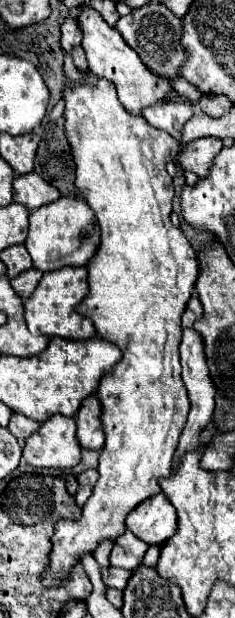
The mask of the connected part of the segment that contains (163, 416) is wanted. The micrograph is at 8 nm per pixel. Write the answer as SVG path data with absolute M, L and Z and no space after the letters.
M91 70L81 72L87 80L83 82L65 82L65 90L63 90L63 102L65 102L65 136L67 142L71 144L71 158L75 160L75 186L77 190L83 194L85 202L89 204L89 208L93 208L97 222L99 222L99 230L101 230L101 244L95 252L95 256L89 260L87 264L87 272L89 272L89 294L87 298L77 306L77 312L83 314L85 318L89 318L97 330L97 334L113 344L117 344L123 352L123 360L101 380L99 390L97 390L97 398L103 406L103 432L105 432L105 446L101 450L99 456L99 480L93 486L93 494L89 496L89 500L83 506L83 516L79 520L59 520L55 524L55 534L51 538L53 542L53 552L51 552L51 568L47 570L45 578L43 578L43 586L57 586L63 578L69 576L69 570L73 568L75 562L79 562L79 558L85 552L93 552L97 548L97 544L105 538L115 540L117 536L121 536L125 532L125 516L145 498L155 496L161 492L159 488L159 480L171 476L171 460L175 456L175 448L179 444L179 432L183 432L185 422L187 422L187 412L189 412L189 398L187 398L187 390L183 388L181 382L181 364L179 364L179 344L181 344L181 314L187 306L187 300L191 296L191 290L199 278L199 262L197 262L197 254L193 250L193 246L189 244L189 240L185 238L181 228L175 228L171 224L171 212L173 212L173 180L165 170L165 164L175 160L177 156L177 142L167 134L167 132L159 132L159 128L151 128L151 124L147 124L147 120L139 118L139 116L131 116L125 112L125 108L121 106L121 102L117 100L117 90L113 84L109 84L109 80L97 78L91 74Z

